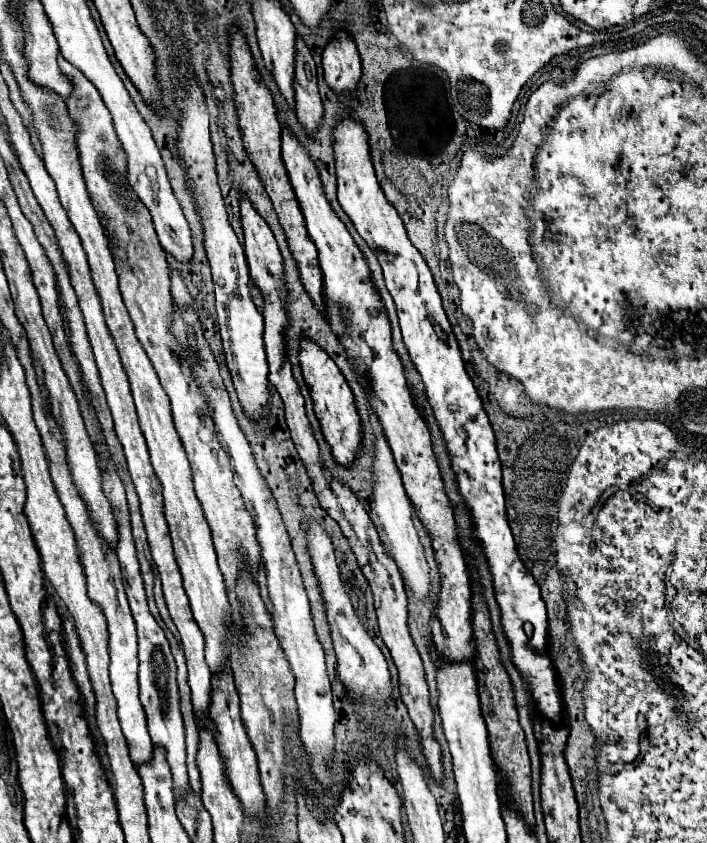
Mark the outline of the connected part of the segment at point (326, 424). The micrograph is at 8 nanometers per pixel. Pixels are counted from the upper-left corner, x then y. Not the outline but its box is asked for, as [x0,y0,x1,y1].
[298,337,360,465]

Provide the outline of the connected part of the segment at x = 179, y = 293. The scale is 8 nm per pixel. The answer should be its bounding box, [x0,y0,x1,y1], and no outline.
[170,271,196,309]

